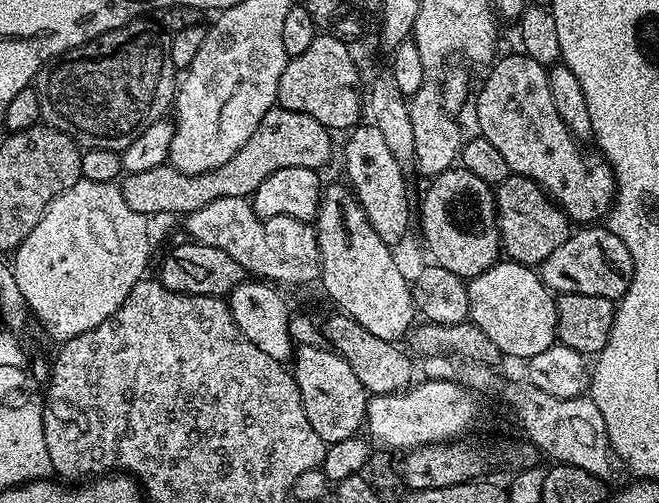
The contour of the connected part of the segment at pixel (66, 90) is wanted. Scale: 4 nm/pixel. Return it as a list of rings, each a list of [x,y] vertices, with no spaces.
[[[148,18],[131,20],[118,30],[110,30],[82,46],[72,48],[63,56],[51,61],[50,67],[40,69],[34,87],[40,103],[40,119],[50,128],[71,136],[85,149],[101,148],[121,153],[146,126],[165,119],[164,112],[173,107],[178,91],[178,70],[170,58],[170,36]]]

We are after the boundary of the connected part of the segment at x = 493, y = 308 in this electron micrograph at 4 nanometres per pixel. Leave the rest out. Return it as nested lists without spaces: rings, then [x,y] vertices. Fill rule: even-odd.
[[[504,258],[494,266],[487,268],[482,274],[471,277],[467,281],[467,286],[469,292],[468,320],[476,324],[478,330],[482,330],[492,339],[494,346],[498,346],[498,350],[505,357],[513,356],[520,362],[527,362],[530,358],[534,358],[534,354],[542,354],[542,350],[550,350],[550,346],[557,343],[557,297],[544,285],[535,267]]]

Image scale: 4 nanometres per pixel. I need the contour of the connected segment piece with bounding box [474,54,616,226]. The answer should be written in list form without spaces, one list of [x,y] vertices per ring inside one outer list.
[[[526,54],[519,55],[501,55],[491,65],[493,68],[489,70],[480,93],[475,93],[479,135],[493,144],[502,158],[506,158],[509,173],[538,182],[573,225],[595,225],[612,210],[612,201],[616,198],[616,175],[603,156],[595,151],[583,152],[581,141],[572,135],[566,122],[562,122],[558,106],[554,106],[554,98],[550,98],[548,68]]]

